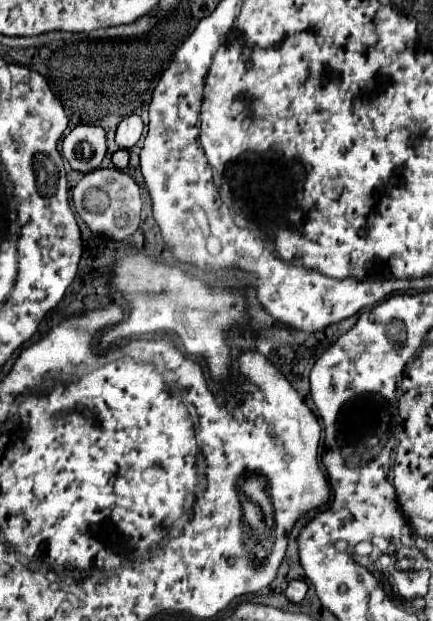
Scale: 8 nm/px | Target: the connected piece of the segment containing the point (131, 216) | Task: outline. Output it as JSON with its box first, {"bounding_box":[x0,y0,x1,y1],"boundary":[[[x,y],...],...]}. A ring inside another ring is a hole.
{"bounding_box":[74,169,142,239],"boundary":[[[96,169],[92,173],[86,173],[80,183],[74,187],[74,207],[76,213],[82,217],[82,221],[90,227],[94,235],[106,235],[112,239],[126,239],[130,237],[138,227],[140,227],[140,209],[142,209],[142,199],[140,199],[140,189],[134,183],[134,179],[128,173],[122,173],[118,169]],[[90,189],[102,189],[108,195],[108,207],[102,213],[92,213],[84,207],[84,197]]]}

